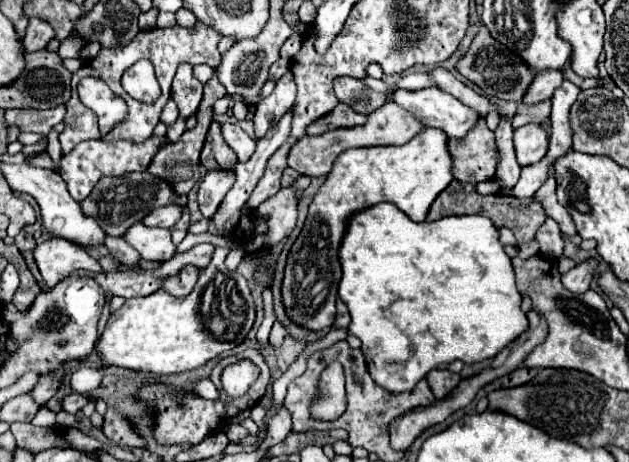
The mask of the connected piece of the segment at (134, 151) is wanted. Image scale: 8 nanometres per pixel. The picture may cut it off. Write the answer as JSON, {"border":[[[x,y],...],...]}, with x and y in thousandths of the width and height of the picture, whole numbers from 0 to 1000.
{"border":[[[237,299],[227,312],[215,312],[215,307],[199,307],[199,303],[186,303],[186,307],[167,307],[167,303],[138,303],[122,312],[110,333],[103,333],[97,342],[97,385],[107,394],[110,420],[129,437],[132,429],[138,429],[148,411],[148,403],[157,394],[157,385],[164,381],[192,381],[199,372],[215,372],[215,368],[234,368],[240,342],[250,333],[253,316],[262,307],[262,299]]]}

